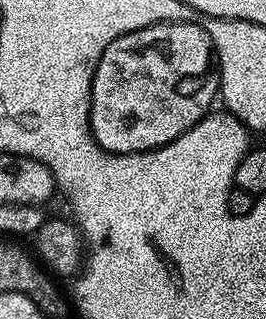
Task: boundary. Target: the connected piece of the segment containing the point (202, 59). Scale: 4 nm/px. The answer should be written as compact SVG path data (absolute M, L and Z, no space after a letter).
M196 22L193 24L150 24L147 28L141 28L116 38L116 42L112 42L112 46L108 46L104 50L94 71L94 81L90 84L90 133L94 136L95 142L106 152L132 154L133 152L147 152L153 148L162 148L168 142L180 138L180 134L187 132L191 126L198 124L202 117L211 111L210 103L216 100L219 92L214 47L202 27Z

